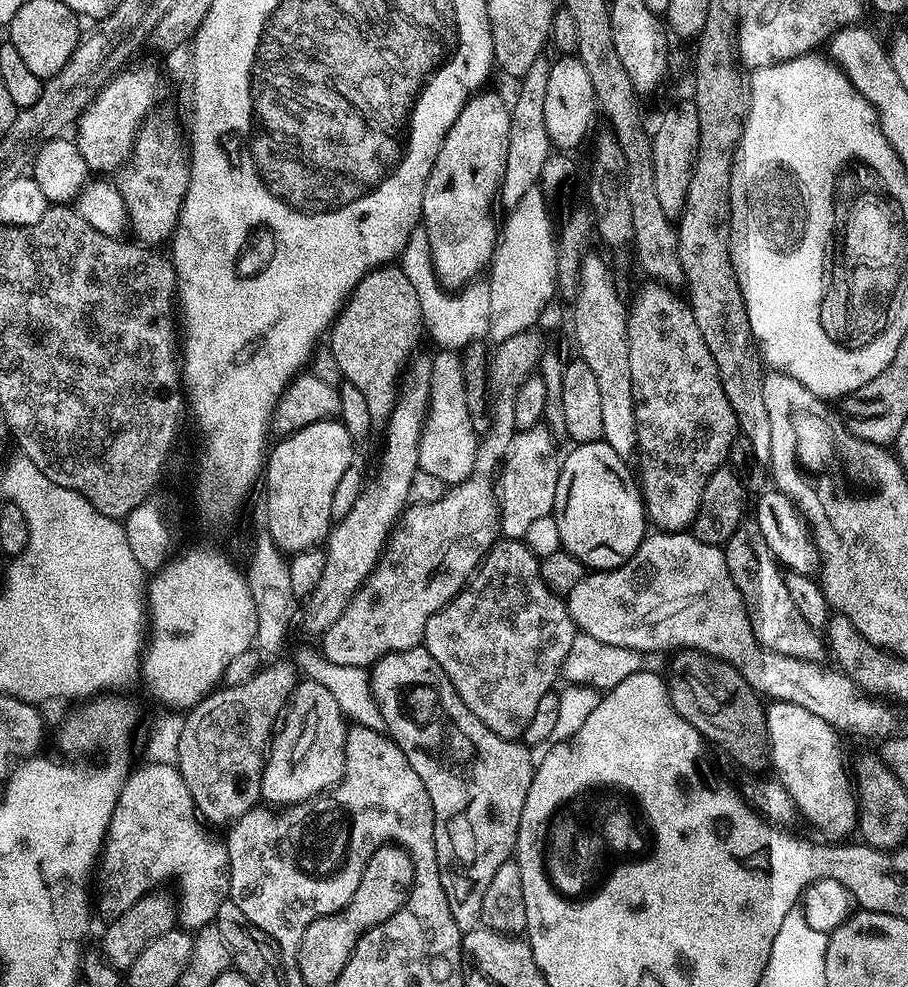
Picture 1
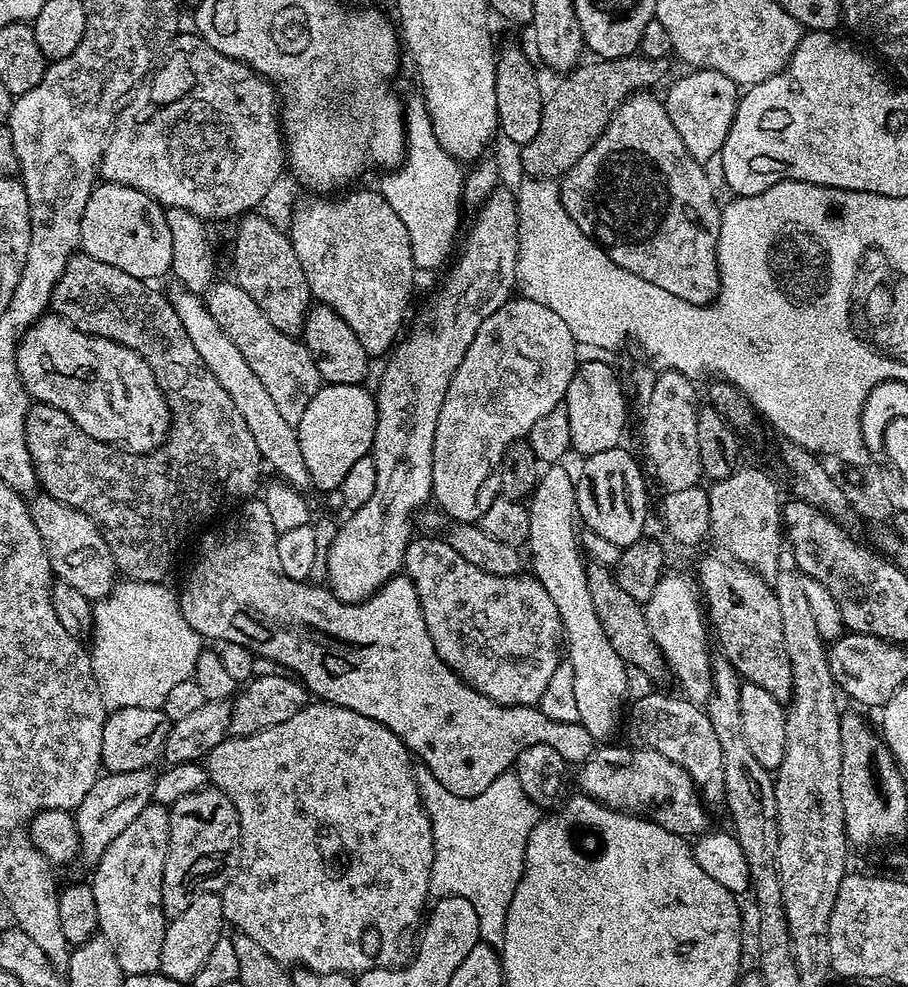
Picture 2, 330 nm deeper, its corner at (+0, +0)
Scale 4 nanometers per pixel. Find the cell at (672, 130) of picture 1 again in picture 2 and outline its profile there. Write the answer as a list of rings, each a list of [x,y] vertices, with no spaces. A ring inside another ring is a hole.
[[[697,68],[685,72],[688,73],[678,77],[669,86],[668,93],[663,93],[664,109],[674,124],[674,130],[678,130],[689,156],[701,162],[715,161],[734,122],[738,85],[726,78],[726,74],[713,68]]]

